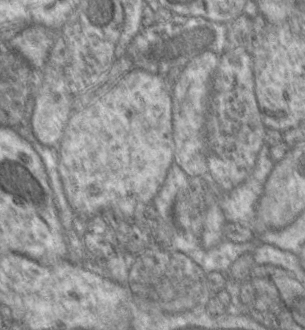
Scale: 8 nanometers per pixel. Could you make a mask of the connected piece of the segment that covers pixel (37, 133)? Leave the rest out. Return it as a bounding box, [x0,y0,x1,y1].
[31,62,74,147]

